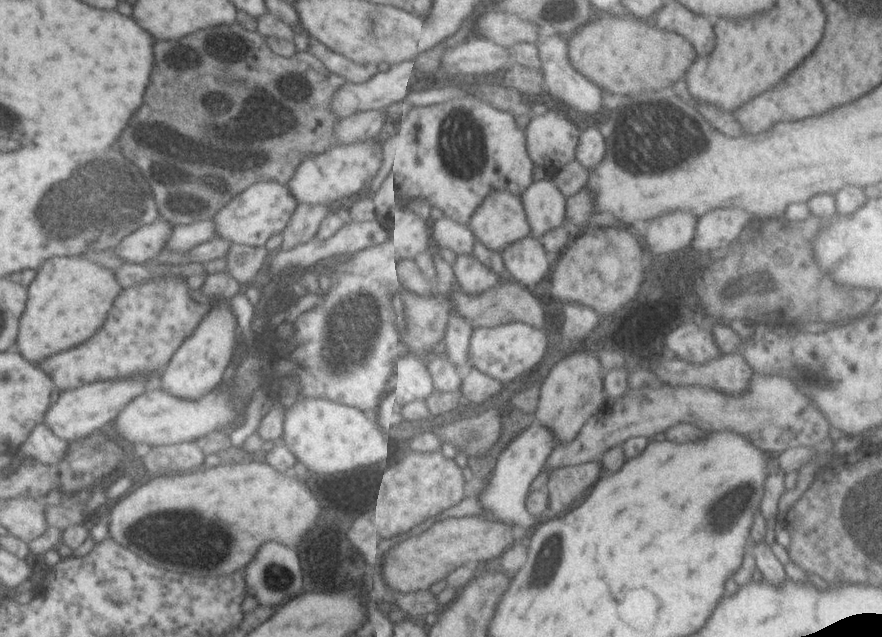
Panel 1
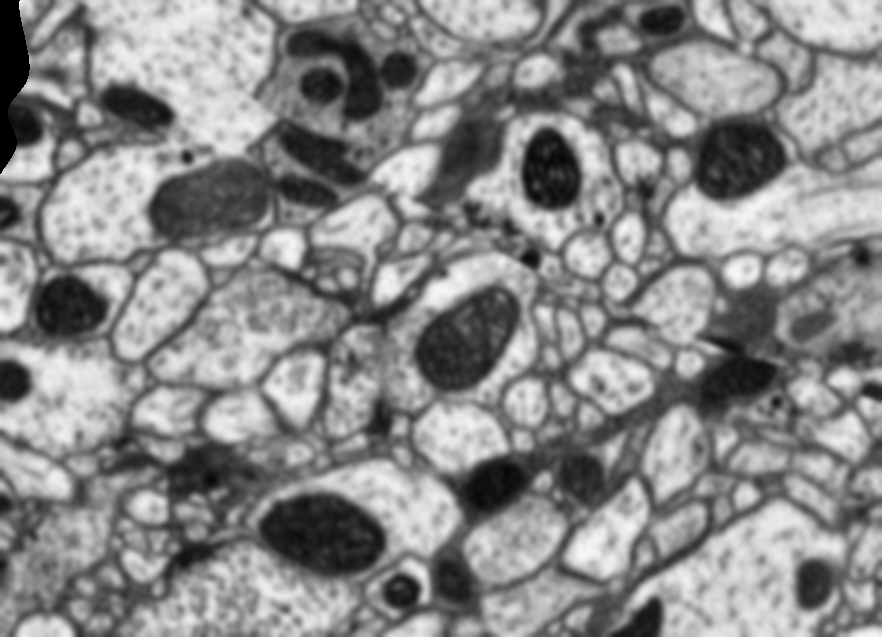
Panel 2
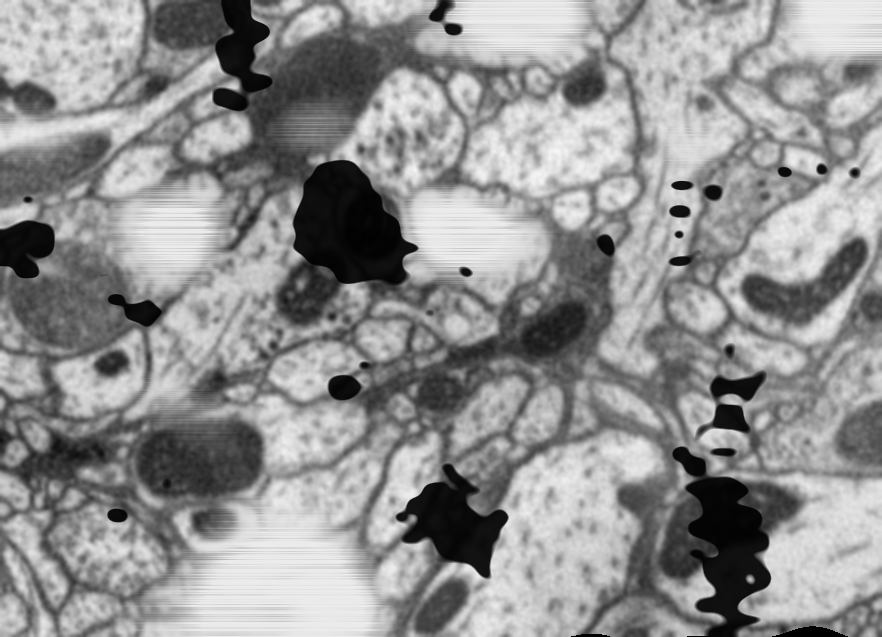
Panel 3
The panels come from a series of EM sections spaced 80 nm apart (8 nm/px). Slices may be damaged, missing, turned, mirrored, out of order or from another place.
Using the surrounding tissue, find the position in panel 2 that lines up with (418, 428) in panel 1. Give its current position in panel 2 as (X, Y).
(528, 460)

